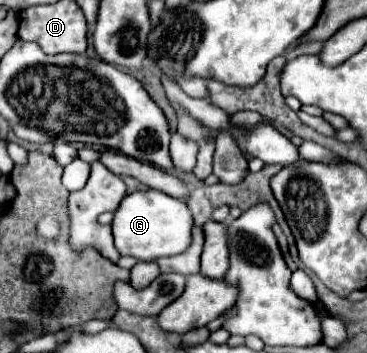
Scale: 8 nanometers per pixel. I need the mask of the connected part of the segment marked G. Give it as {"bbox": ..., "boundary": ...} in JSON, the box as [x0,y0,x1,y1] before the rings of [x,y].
{"bbox":[111,190,193,262],"boundary":[[[143,190],[131,192],[123,198],[119,208],[115,210],[111,228],[115,248],[121,256],[133,256],[141,262],[151,262],[163,256],[175,256],[189,246],[193,218],[183,200],[175,200],[157,190]]]}

